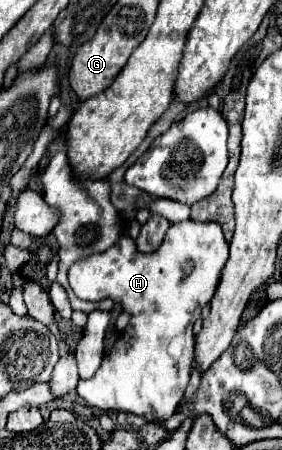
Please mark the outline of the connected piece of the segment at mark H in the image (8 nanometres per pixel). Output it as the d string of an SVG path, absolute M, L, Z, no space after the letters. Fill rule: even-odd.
M185 220L171 224L166 232L163 244L149 254L137 250L135 240L121 236L119 242L100 254L81 258L69 268L69 284L75 294L83 300L105 300L111 298L121 306L123 312L131 316L125 336L119 338L117 346L103 358L99 370L89 380L79 380L77 394L95 408L115 410L115 412L133 412L145 420L169 418L175 414L179 400L183 398L185 386L189 382L189 372L195 356L195 336L187 334L187 326L199 318L201 308L215 294L221 270L227 262L229 246L223 238L221 226L217 222L193 222Z

